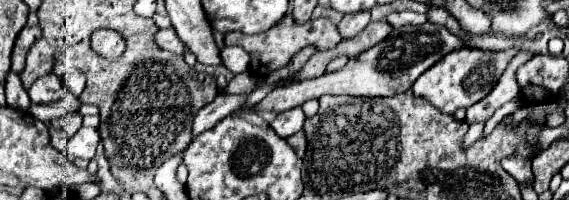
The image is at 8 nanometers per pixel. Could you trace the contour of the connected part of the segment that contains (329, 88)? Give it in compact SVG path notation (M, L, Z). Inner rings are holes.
M430 21L418 27L408 25L402 29L394 29L384 41L376 43L376 47L362 51L356 59L350 59L342 69L334 73L324 73L322 77L300 81L300 83L290 83L286 87L276 87L264 97L258 109L282 113L282 111L302 105L308 99L318 99L326 93L328 95L352 95L352 97L392 97L396 93L408 91L412 83L426 69L430 69L446 53L460 49L462 45L464 43L456 35L452 35L444 25L434 25Z

